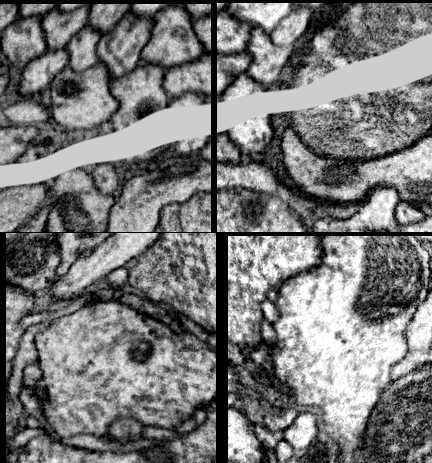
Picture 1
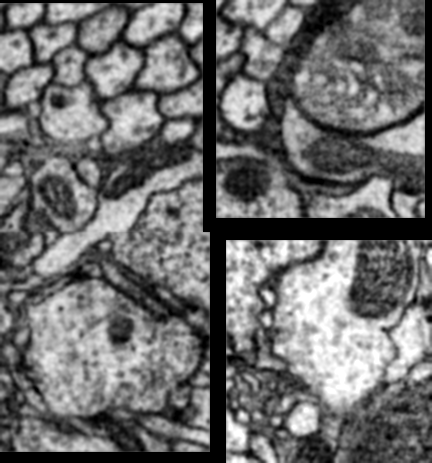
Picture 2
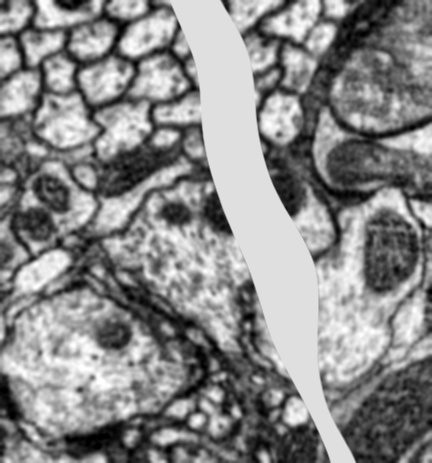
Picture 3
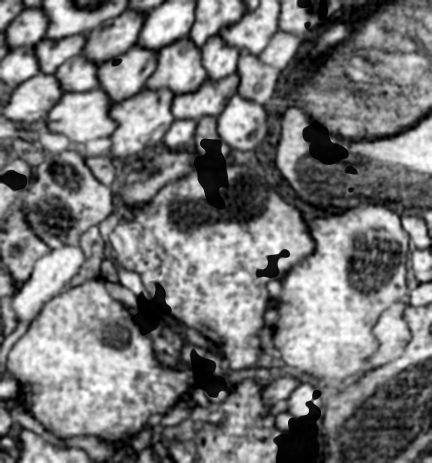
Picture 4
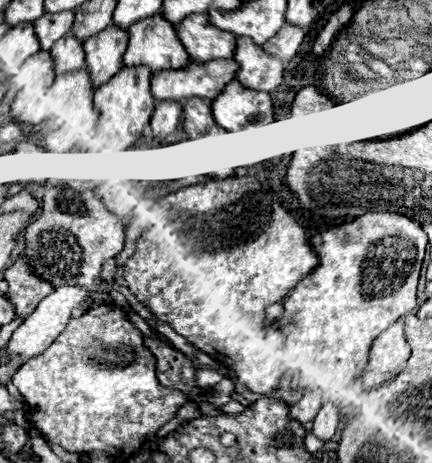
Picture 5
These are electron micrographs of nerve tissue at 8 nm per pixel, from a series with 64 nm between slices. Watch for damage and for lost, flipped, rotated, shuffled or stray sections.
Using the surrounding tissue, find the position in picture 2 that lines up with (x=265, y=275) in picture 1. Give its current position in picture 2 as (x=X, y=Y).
(x=262, y=257)

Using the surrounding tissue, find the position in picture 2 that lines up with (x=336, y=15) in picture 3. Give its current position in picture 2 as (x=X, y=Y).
(x=301, y=6)

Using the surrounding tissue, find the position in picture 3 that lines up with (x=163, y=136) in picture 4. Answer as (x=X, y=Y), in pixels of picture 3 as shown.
(x=143, y=144)

